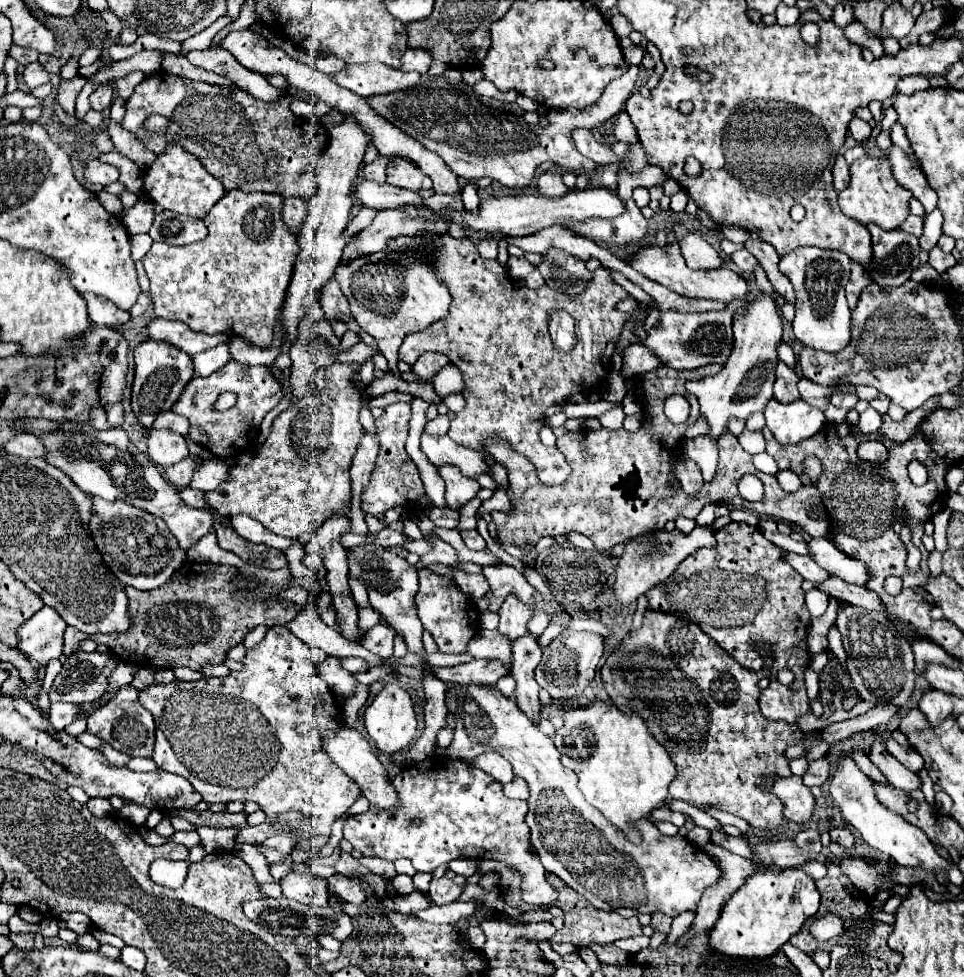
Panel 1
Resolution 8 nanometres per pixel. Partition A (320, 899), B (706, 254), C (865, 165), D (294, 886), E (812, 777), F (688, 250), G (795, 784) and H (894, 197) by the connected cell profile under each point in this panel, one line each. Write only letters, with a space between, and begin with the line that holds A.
A D
B F
C H
E
G

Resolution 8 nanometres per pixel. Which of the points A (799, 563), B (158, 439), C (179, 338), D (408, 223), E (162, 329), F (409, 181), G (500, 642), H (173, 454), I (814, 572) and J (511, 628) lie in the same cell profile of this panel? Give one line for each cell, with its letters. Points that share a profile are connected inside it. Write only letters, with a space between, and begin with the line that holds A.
A I
B H
C E
D
F
G
J

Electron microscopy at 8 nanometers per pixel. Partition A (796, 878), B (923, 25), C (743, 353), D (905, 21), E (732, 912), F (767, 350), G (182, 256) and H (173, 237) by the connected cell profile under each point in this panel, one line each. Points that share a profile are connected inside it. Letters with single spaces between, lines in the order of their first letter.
A E
B
C F
D
G
H

